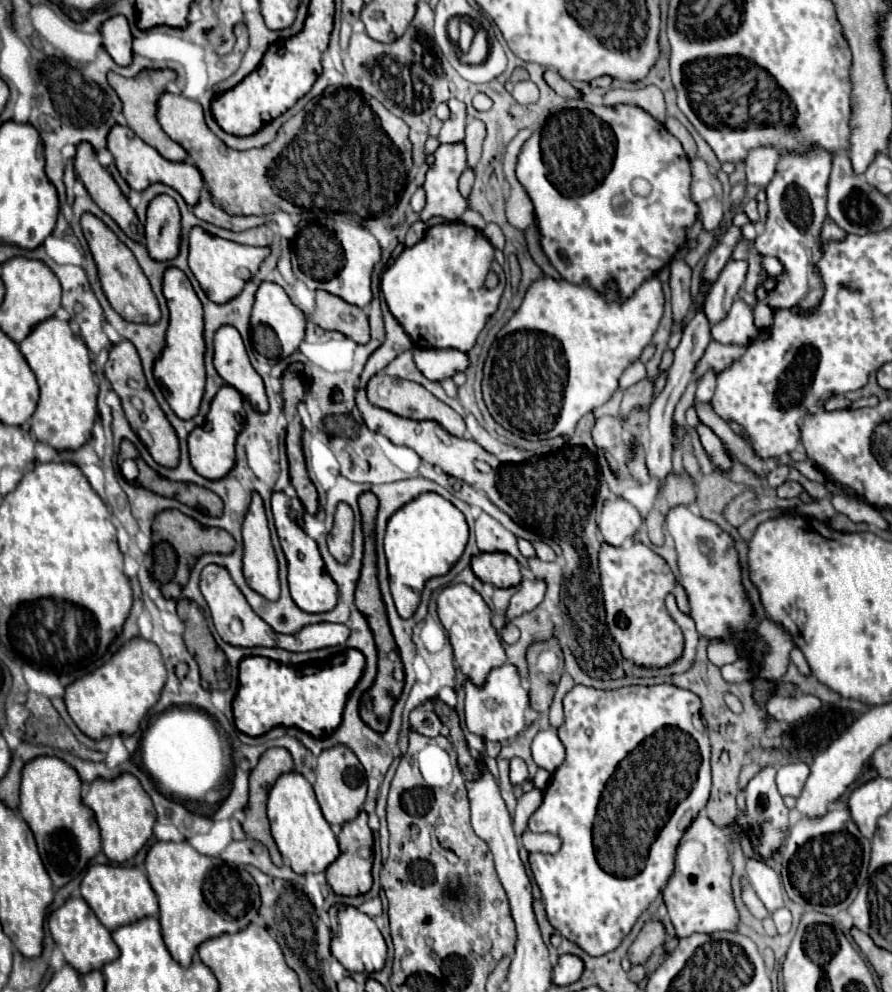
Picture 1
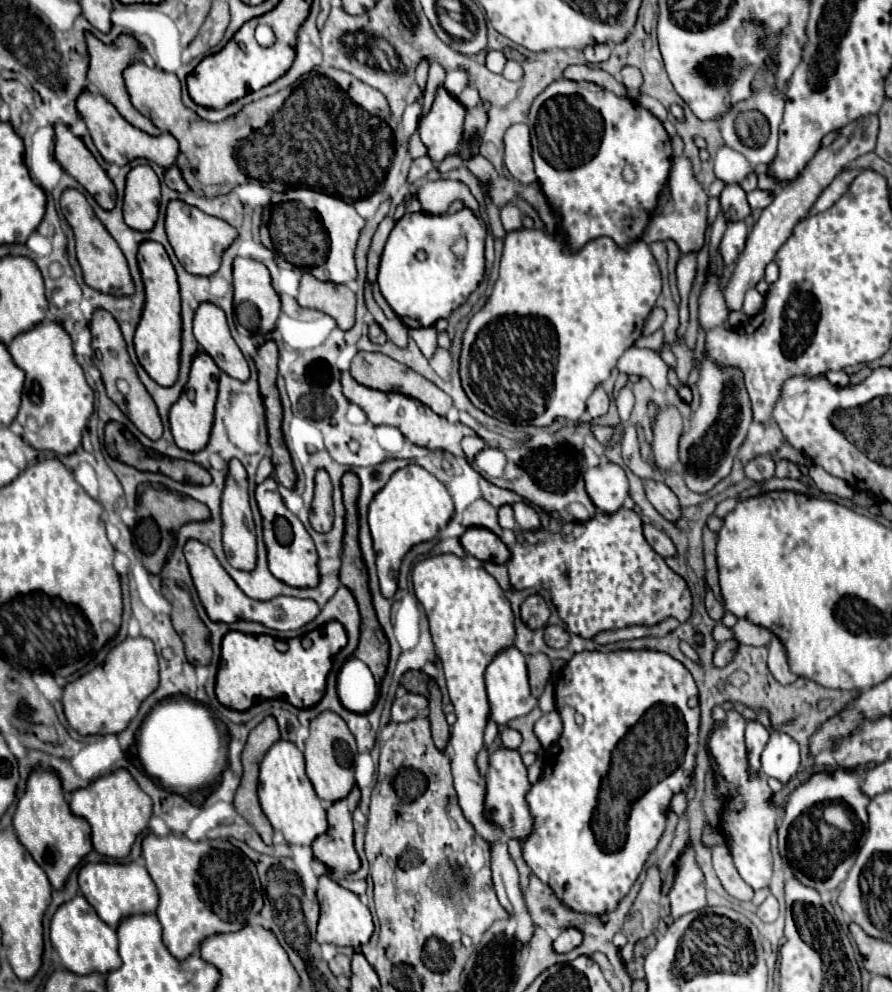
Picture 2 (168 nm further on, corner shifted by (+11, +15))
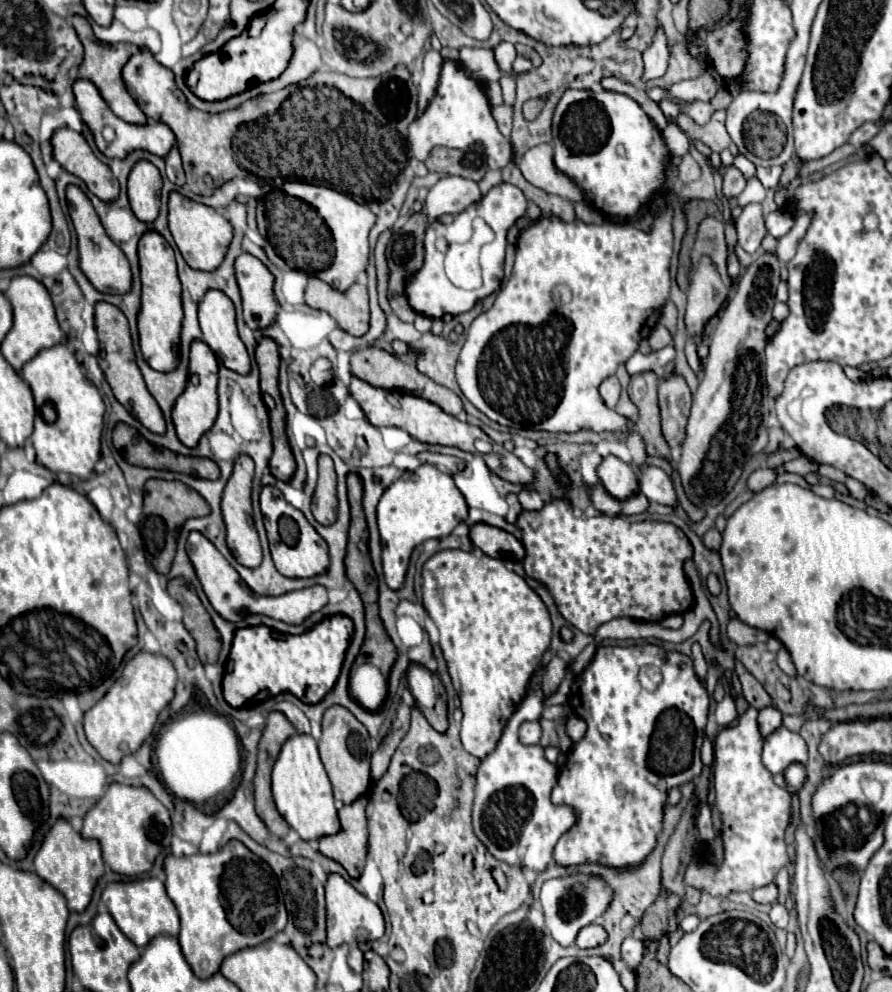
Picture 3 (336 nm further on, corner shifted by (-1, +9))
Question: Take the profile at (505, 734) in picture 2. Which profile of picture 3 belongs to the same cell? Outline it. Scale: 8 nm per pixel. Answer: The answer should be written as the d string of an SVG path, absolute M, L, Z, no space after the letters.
M524 722L520 726L520 742L522 744L538 744L540 742L540 724L538 722Z

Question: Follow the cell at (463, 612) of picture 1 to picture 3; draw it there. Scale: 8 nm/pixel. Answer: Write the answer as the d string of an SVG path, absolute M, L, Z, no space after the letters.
M442 550L426 560L422 568L422 602L440 632L440 648L464 712L460 740L466 752L482 760L496 748L508 718L524 700L528 682L548 648L552 636L548 610L524 578L508 570L502 560L464 550Z

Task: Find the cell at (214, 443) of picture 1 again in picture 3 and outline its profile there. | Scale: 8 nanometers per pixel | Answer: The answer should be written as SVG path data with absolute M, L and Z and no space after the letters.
M194 342L192 350L190 350L190 378L188 378L188 386L184 390L184 394L180 394L180 398L174 404L172 410L172 420L176 426L176 434L180 438L180 442L188 448L196 448L200 438L214 426L216 416L218 416L218 358L216 354L212 354L212 350L208 350L208 346L204 346L204 342Z

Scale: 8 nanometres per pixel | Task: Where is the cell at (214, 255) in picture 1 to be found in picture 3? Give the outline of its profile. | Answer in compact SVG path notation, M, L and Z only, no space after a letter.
M178 192L170 194L168 208L170 208L170 212L168 212L170 232L174 236L174 242L182 254L182 258L186 260L186 264L190 268L196 268L202 272L216 270L224 262L224 256L226 256L228 246L232 242L232 234L234 234L232 224L214 208L198 204Z

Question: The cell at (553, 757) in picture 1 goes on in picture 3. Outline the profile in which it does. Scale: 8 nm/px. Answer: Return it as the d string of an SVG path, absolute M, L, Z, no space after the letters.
M570 716L570 718L566 720L566 724L564 724L564 730L566 730L566 734L570 736L572 742L578 742L578 740L586 734L586 724L584 724L584 720L578 718L578 716Z

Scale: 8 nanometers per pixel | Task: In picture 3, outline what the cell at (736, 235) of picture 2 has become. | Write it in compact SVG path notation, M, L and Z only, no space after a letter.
M748 204L736 220L736 230L738 230L738 244L748 254L754 254L760 248L760 242L766 234L762 206L760 204Z

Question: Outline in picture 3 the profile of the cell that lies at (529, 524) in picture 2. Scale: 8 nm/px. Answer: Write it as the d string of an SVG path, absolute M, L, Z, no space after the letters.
M522 490L522 492L518 494L518 500L520 500L520 504L522 504L522 508L524 508L524 510L538 512L538 510L542 510L542 508L544 508L544 500L540 498L540 494L538 494L538 492Z

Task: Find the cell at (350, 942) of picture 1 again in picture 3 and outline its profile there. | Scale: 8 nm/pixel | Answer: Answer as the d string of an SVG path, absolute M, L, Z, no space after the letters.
M330 874L326 882L326 910L328 910L328 940L326 944L330 948L336 948L340 944L358 944L358 942L370 942L384 936L384 918L380 908L362 896L354 886L350 886L342 876Z

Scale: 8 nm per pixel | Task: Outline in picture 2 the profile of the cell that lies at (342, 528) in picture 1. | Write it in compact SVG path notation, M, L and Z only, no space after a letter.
M326 470L316 472L314 500L310 512L310 524L316 532L328 532L332 528L334 512L332 512L332 482Z

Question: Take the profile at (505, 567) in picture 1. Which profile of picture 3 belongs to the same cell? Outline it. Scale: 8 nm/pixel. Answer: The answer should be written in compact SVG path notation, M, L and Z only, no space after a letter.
M476 524L470 530L470 540L476 548L480 548L484 554L500 560L510 560L510 562L522 562L524 560L524 546L518 542L512 534L494 528L494 526L484 526Z

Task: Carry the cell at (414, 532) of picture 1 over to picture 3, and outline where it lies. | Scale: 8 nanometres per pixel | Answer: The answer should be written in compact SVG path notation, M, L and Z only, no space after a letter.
M422 464L416 470L404 472L380 498L378 502L378 528L382 538L382 562L386 584L392 590L404 586L404 576L408 570L412 550L430 540L446 538L458 522L468 518L468 506L460 490L456 488L452 476L440 472L430 464Z

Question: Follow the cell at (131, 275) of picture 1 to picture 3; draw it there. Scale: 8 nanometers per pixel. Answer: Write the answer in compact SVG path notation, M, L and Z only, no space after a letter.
M68 186L66 188L68 196L68 208L70 208L70 218L74 222L76 234L78 234L78 252L80 252L80 268L84 270L86 278L92 282L92 286L100 292L110 292L110 294L126 294L132 288L132 270L130 264L124 256L124 252L108 238L92 202L88 196L78 188L78 186Z

